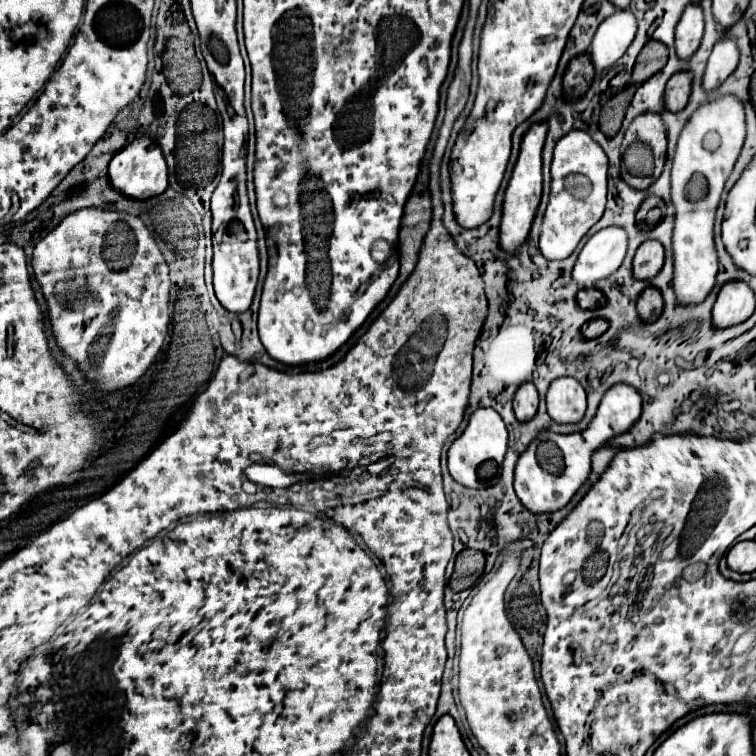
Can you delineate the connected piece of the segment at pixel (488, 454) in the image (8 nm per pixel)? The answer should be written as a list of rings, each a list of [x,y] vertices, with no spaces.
[[[477,409],[471,415],[469,425],[461,433],[461,437],[457,437],[449,447],[449,453],[447,453],[449,473],[463,487],[469,487],[469,489],[491,487],[501,477],[501,463],[505,453],[507,453],[507,429],[503,419],[493,409]]]

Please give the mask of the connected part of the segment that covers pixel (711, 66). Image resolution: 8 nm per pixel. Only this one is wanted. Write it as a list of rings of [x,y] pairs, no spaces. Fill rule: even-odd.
[[[723,39],[719,41],[715,47],[713,47],[713,53],[709,57],[709,63],[707,63],[707,69],[705,69],[705,75],[703,75],[703,89],[707,93],[715,91],[737,67],[737,61],[739,61],[739,51],[737,51],[737,45],[729,39]]]

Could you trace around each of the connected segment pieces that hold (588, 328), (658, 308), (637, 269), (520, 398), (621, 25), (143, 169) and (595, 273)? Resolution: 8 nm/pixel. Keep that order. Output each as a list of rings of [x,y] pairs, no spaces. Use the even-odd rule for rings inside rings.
[[[593,319],[581,327],[581,335],[585,339],[595,339],[595,337],[603,335],[607,331],[607,327],[609,327],[609,323],[605,319]]]
[[[647,287],[637,299],[637,313],[643,323],[655,323],[663,311],[663,297],[655,287]]]
[[[655,241],[643,243],[633,259],[633,277],[637,281],[651,281],[663,267],[663,247]]]
[[[525,383],[517,389],[515,397],[513,397],[513,411],[515,411],[515,417],[519,421],[529,421],[535,411],[537,411],[537,405],[539,405],[539,397],[537,397],[537,391],[535,391],[535,385],[531,383]]]
[[[629,9],[615,11],[599,25],[593,43],[589,47],[589,57],[595,67],[595,73],[601,73],[603,69],[617,63],[617,59],[631,45],[635,31],[637,31],[637,21]]]
[[[141,135],[133,139],[129,145],[125,145],[121,151],[115,153],[115,157],[109,163],[111,183],[119,187],[119,191],[127,191],[127,195],[135,199],[147,199],[153,195],[159,195],[169,185],[169,169],[163,157],[163,151],[159,149],[159,143],[147,135]]]
[[[613,225],[597,231],[593,237],[589,237],[589,241],[585,243],[577,257],[577,263],[571,273],[573,281],[581,289],[593,287],[595,281],[613,275],[621,267],[625,251],[627,251],[627,233],[621,227]]]

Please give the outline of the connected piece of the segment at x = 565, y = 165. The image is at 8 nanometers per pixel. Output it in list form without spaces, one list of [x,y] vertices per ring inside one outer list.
[[[571,131],[557,141],[551,163],[551,195],[539,239],[539,249],[547,259],[569,257],[581,237],[601,219],[607,197],[607,167],[607,155],[589,133]]]

